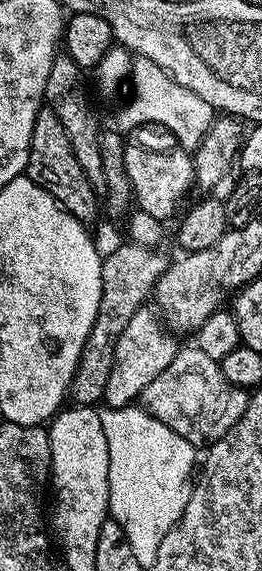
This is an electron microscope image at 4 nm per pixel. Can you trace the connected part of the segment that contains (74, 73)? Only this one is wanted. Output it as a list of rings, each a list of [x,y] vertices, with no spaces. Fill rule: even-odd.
[[[58,53],[57,59],[51,64],[51,76],[47,76],[47,88],[45,89],[44,105],[59,116],[59,124],[63,124],[63,132],[67,132],[67,140],[71,140],[71,152],[75,152],[75,160],[79,160],[79,166],[87,176],[87,180],[93,185],[94,190],[101,192],[105,188],[103,176],[103,156],[99,152],[99,136],[103,129],[102,123],[97,123],[97,114],[85,95],[85,86],[81,83],[83,71],[80,66],[71,60],[69,55]]]

